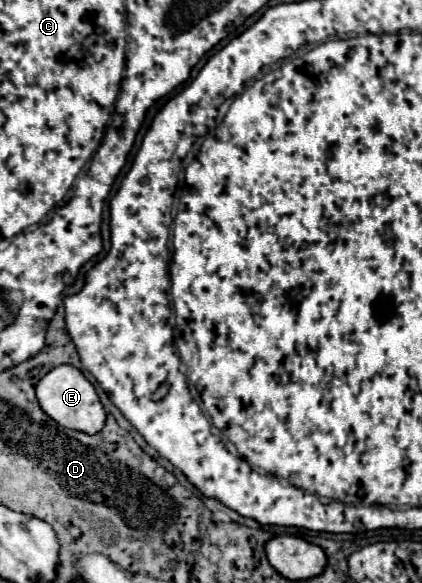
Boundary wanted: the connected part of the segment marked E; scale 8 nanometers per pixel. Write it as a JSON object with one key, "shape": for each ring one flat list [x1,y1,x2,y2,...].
{"shape":[[58,365,48,371,36,383,36,397,46,415,50,415,58,425,84,433,98,433,104,427,106,411,96,395,94,385,72,365]]}

